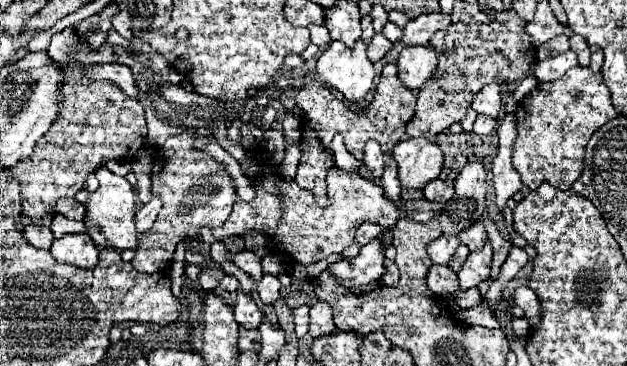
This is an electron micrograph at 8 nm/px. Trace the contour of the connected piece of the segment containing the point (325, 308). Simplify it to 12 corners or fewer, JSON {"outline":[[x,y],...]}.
{"outline":[[325,301],[311,305],[309,335],[333,333],[331,305]]}

